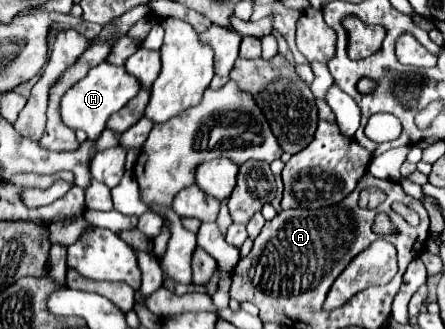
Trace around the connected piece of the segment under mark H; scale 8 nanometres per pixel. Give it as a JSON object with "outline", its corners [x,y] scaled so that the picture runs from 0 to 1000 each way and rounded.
{"outline":[[[234,185],[220,204],[207,204],[189,240],[166,252],[144,283],[139,319],[135,319],[139,325],[135,331],[139,337],[139,368],[157,392],[189,392],[198,404],[198,422],[211,429],[234,398],[238,362],[252,343],[270,337],[297,295],[306,295],[315,271],[319,271],[319,258],[310,252],[310,240],[301,228],[292,228],[283,216],[283,204],[265,204],[265,198],[252,198],[252,191]]]}

